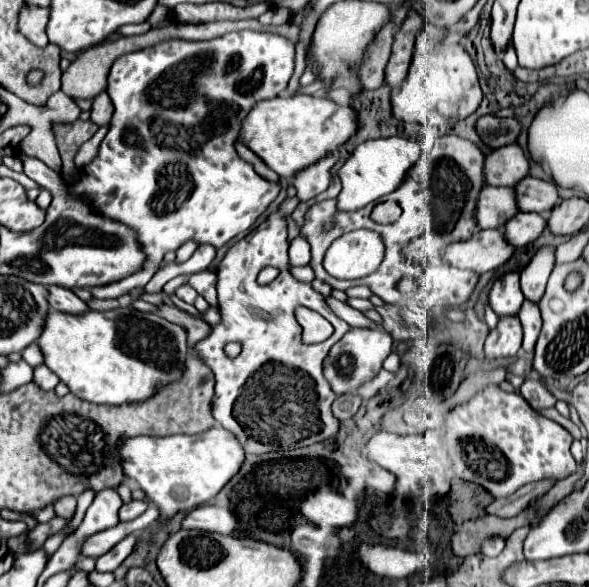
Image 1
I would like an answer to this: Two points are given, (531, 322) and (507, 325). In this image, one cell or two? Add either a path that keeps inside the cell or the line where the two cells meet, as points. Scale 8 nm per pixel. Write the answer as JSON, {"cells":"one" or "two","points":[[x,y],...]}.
{"cells":"two","points":[[518,315],[518,318],[520,319],[523,328],[523,342],[521,345],[520,352]]}

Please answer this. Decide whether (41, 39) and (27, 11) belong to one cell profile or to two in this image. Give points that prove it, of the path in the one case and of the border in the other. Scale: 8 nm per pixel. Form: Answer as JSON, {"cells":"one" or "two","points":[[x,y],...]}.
{"cells":"one","points":[[32,28]]}

